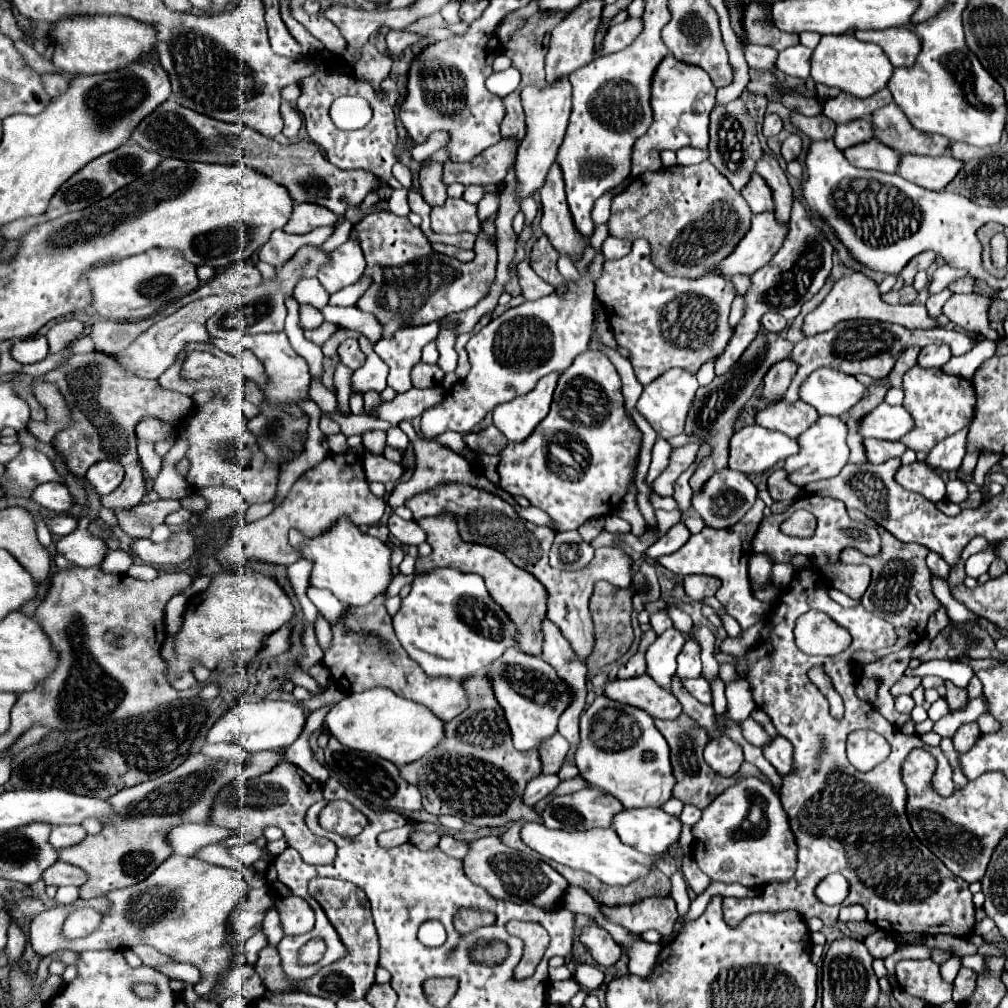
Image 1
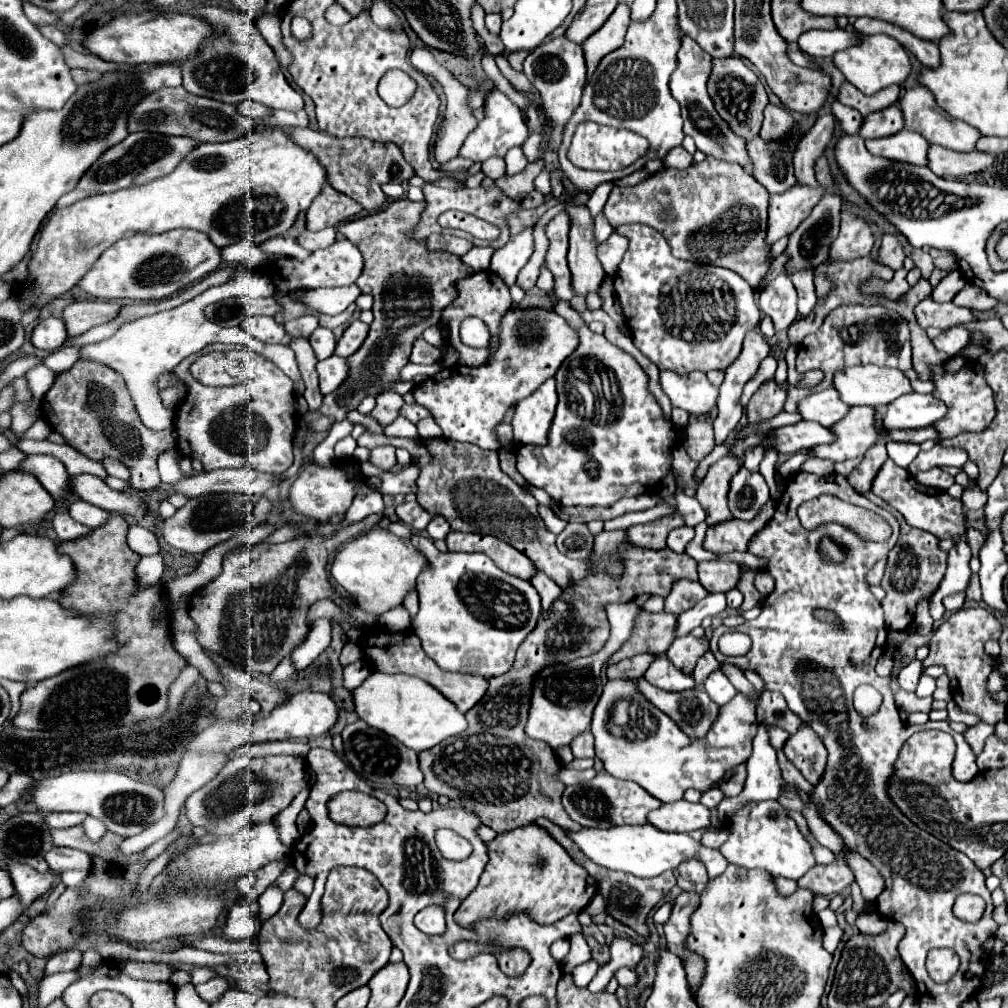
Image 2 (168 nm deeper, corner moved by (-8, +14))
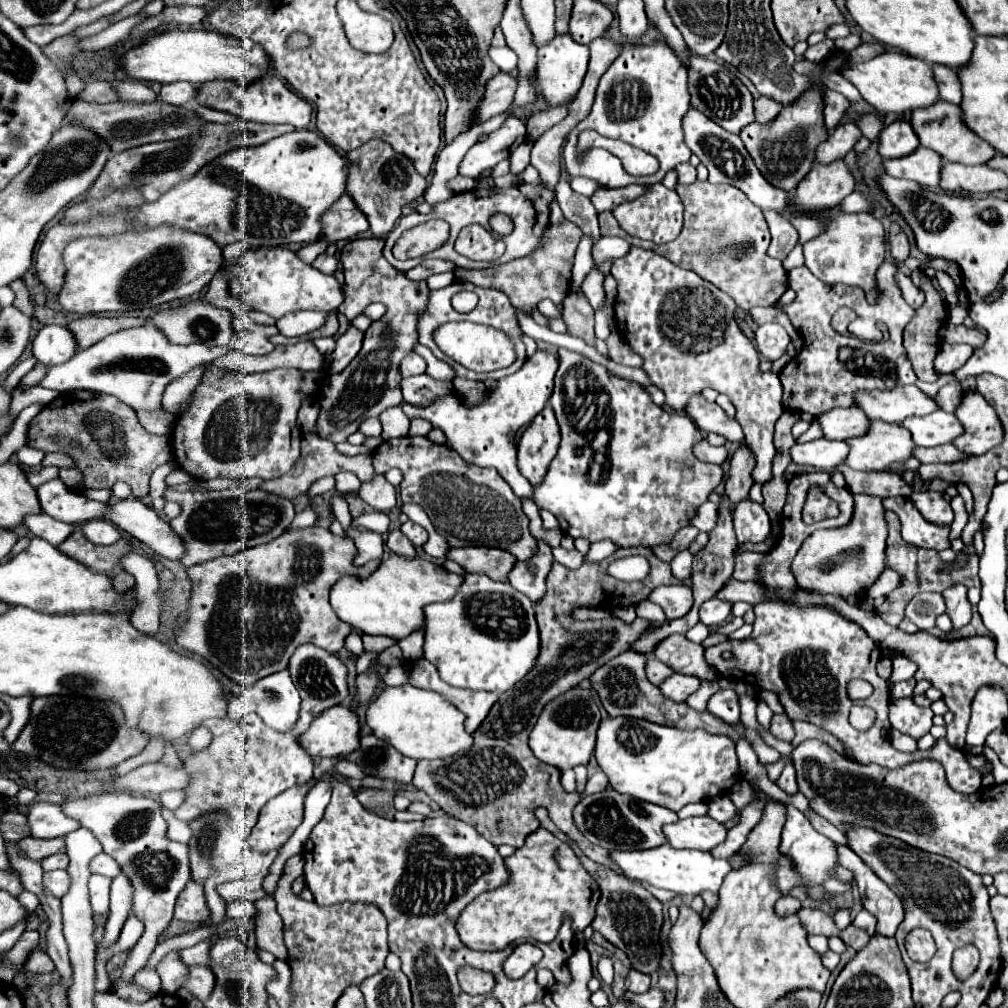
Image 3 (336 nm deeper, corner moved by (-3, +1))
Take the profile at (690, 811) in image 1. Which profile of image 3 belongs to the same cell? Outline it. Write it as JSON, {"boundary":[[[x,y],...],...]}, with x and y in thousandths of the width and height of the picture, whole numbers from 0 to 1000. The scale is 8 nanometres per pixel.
{"boundary":[[[712,789],[702,797],[702,809],[714,816],[726,813],[728,807],[730,807],[730,801],[720,789]]]}

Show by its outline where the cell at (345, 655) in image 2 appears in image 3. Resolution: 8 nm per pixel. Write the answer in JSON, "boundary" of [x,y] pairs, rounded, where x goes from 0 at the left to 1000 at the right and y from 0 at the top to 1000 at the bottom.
{"boundary":[[[312,521],[298,527],[284,527],[258,543],[188,563],[187,572],[190,574],[190,592],[187,600],[187,616],[183,628],[177,632],[177,640],[188,648],[202,652],[224,672],[236,676],[242,682],[250,682],[254,676],[268,668],[286,664],[290,648],[302,638],[310,638],[327,648],[335,648],[341,642],[341,634],[349,622],[337,616],[327,602],[327,582],[331,576],[335,576],[335,572],[347,568],[363,570],[375,563],[375,559],[363,559],[357,563],[351,561],[353,551],[355,545],[349,535],[333,533],[325,525]]]}

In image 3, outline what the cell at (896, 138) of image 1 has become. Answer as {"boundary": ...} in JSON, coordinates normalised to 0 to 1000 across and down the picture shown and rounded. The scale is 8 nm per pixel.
{"boundary":[[[927,100],[921,106],[907,108],[903,122],[905,122],[907,132],[913,138],[913,144],[929,150],[938,160],[946,160],[946,162],[954,162],[954,164],[974,164],[974,162],[982,160],[982,156],[988,152],[982,144],[978,144],[972,136],[968,136],[968,132],[962,132],[962,128],[958,128],[954,124],[954,120],[950,116],[950,104],[946,104],[946,102]]]}

